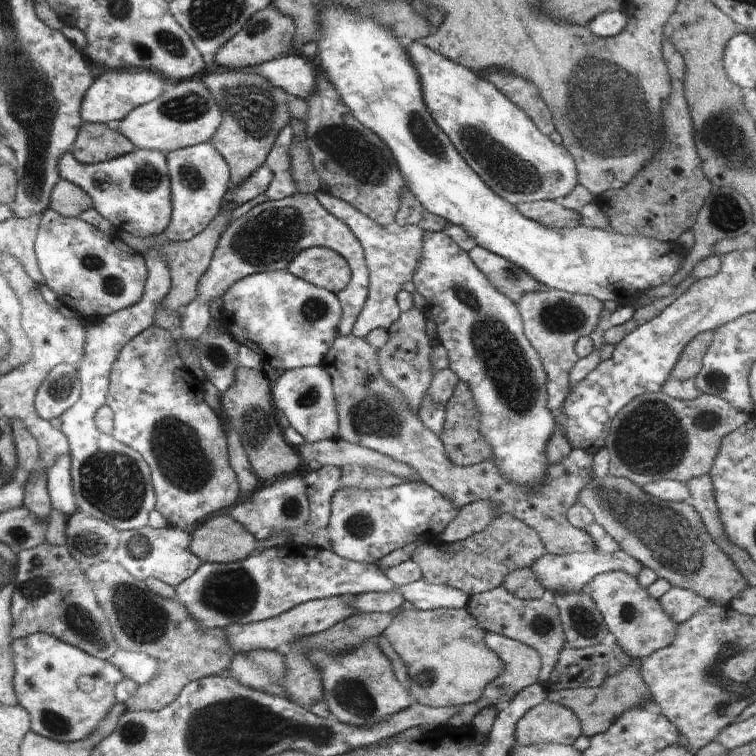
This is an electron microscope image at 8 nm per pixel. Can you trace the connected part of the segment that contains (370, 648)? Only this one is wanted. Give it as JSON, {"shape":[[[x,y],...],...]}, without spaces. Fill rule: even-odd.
{"shape":[[[366,640],[358,644],[358,648],[342,652],[330,652],[330,648],[310,648],[304,650],[304,656],[310,664],[314,664],[314,668],[318,668],[329,712],[342,724],[370,728],[415,702],[407,688],[396,680],[391,662],[382,654],[376,640]]]}

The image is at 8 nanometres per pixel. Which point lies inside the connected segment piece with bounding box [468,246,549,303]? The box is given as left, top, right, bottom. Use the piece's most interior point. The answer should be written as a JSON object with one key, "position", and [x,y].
{"position":[512,281]}

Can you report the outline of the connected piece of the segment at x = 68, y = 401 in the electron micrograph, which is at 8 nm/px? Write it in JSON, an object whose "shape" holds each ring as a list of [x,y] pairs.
{"shape":[[[58,364],[49,372],[37,392],[37,412],[44,420],[52,420],[74,406],[80,398],[80,393],[81,384],[75,365]]]}

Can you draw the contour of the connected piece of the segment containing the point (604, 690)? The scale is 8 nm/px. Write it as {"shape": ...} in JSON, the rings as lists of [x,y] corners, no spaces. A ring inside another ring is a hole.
{"shape":[[[629,656],[628,666],[624,666],[618,674],[608,676],[600,686],[597,687],[584,687],[564,689],[558,691],[549,691],[547,698],[554,704],[565,706],[578,716],[580,726],[584,736],[593,737],[598,733],[606,732],[612,722],[624,714],[626,710],[636,709],[644,706],[646,702],[653,700],[653,696],[648,690],[648,685],[642,680],[640,676],[641,660],[638,658],[631,658]]]}

